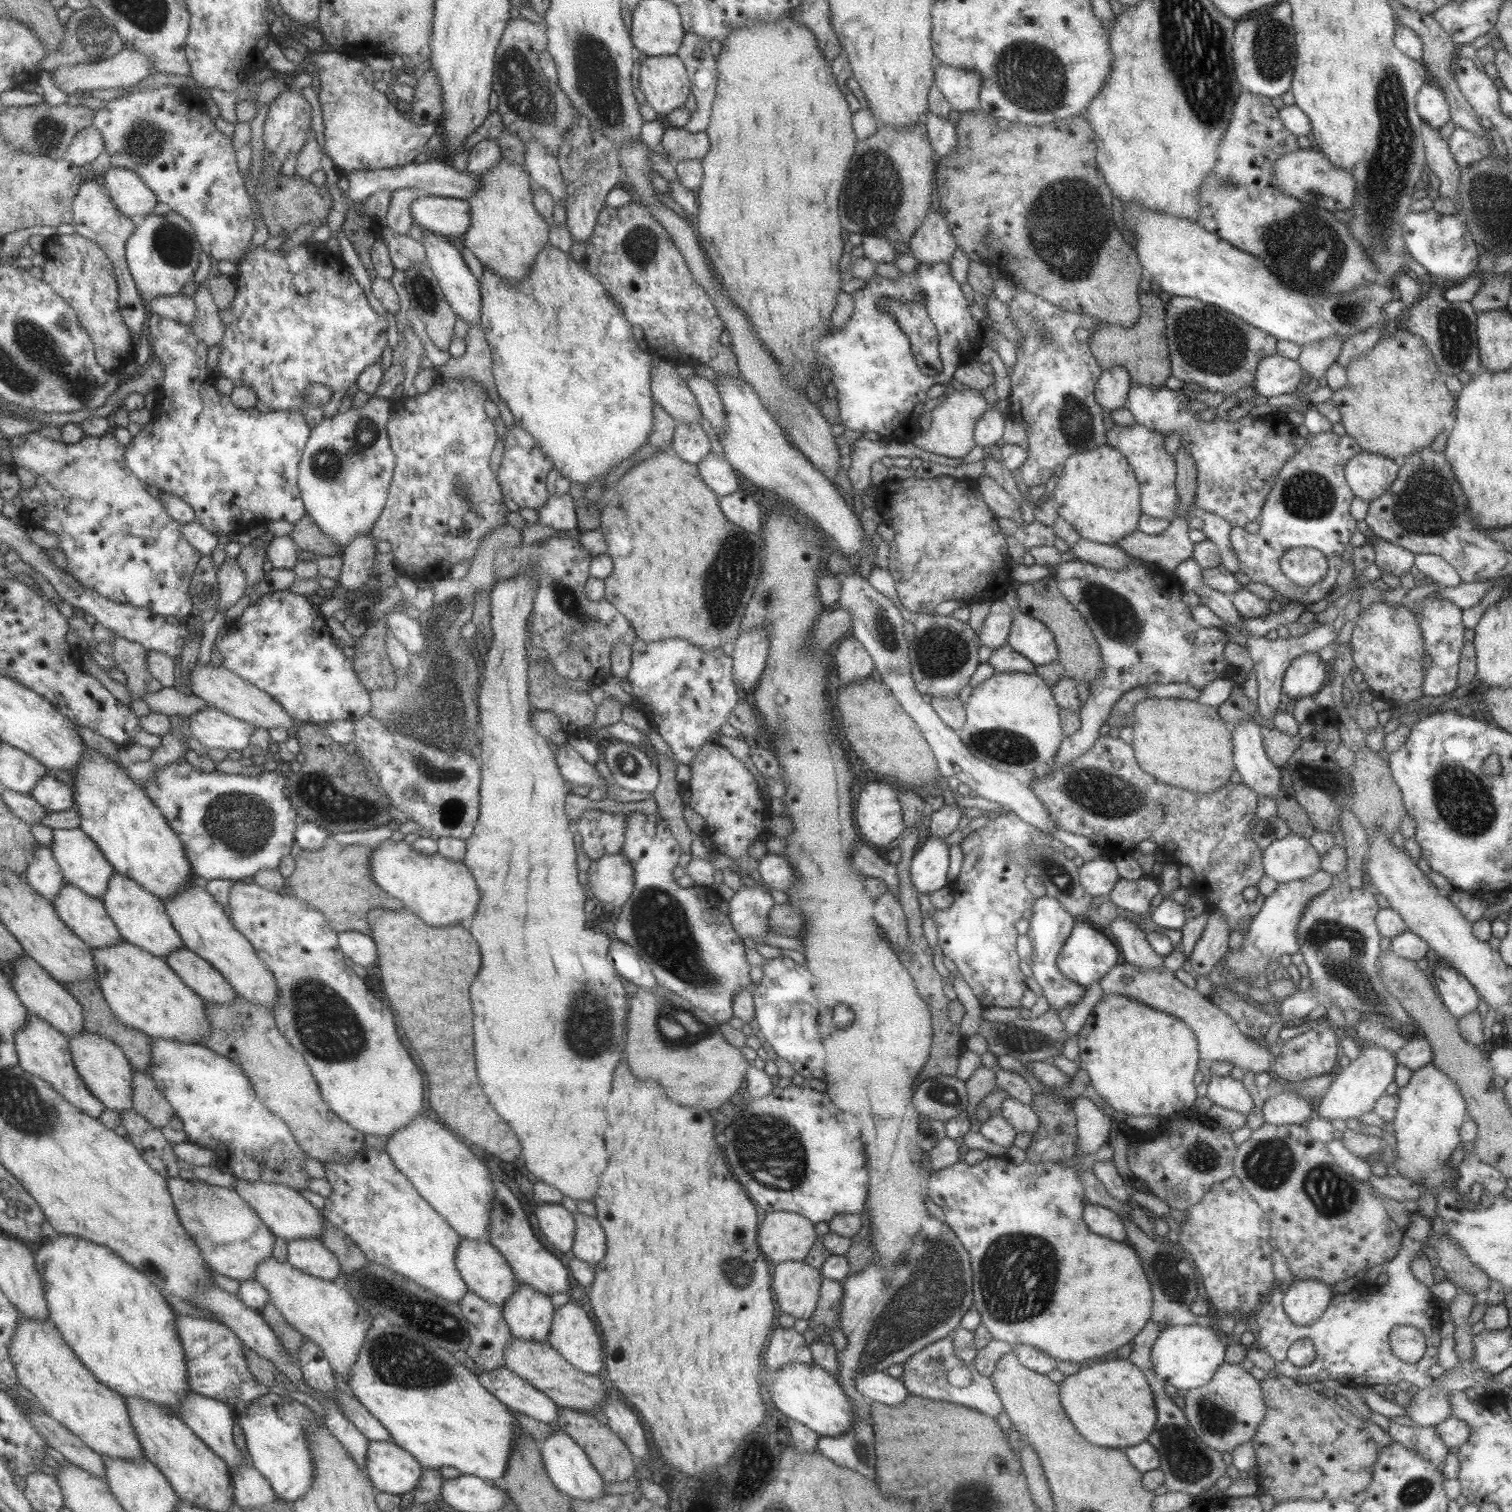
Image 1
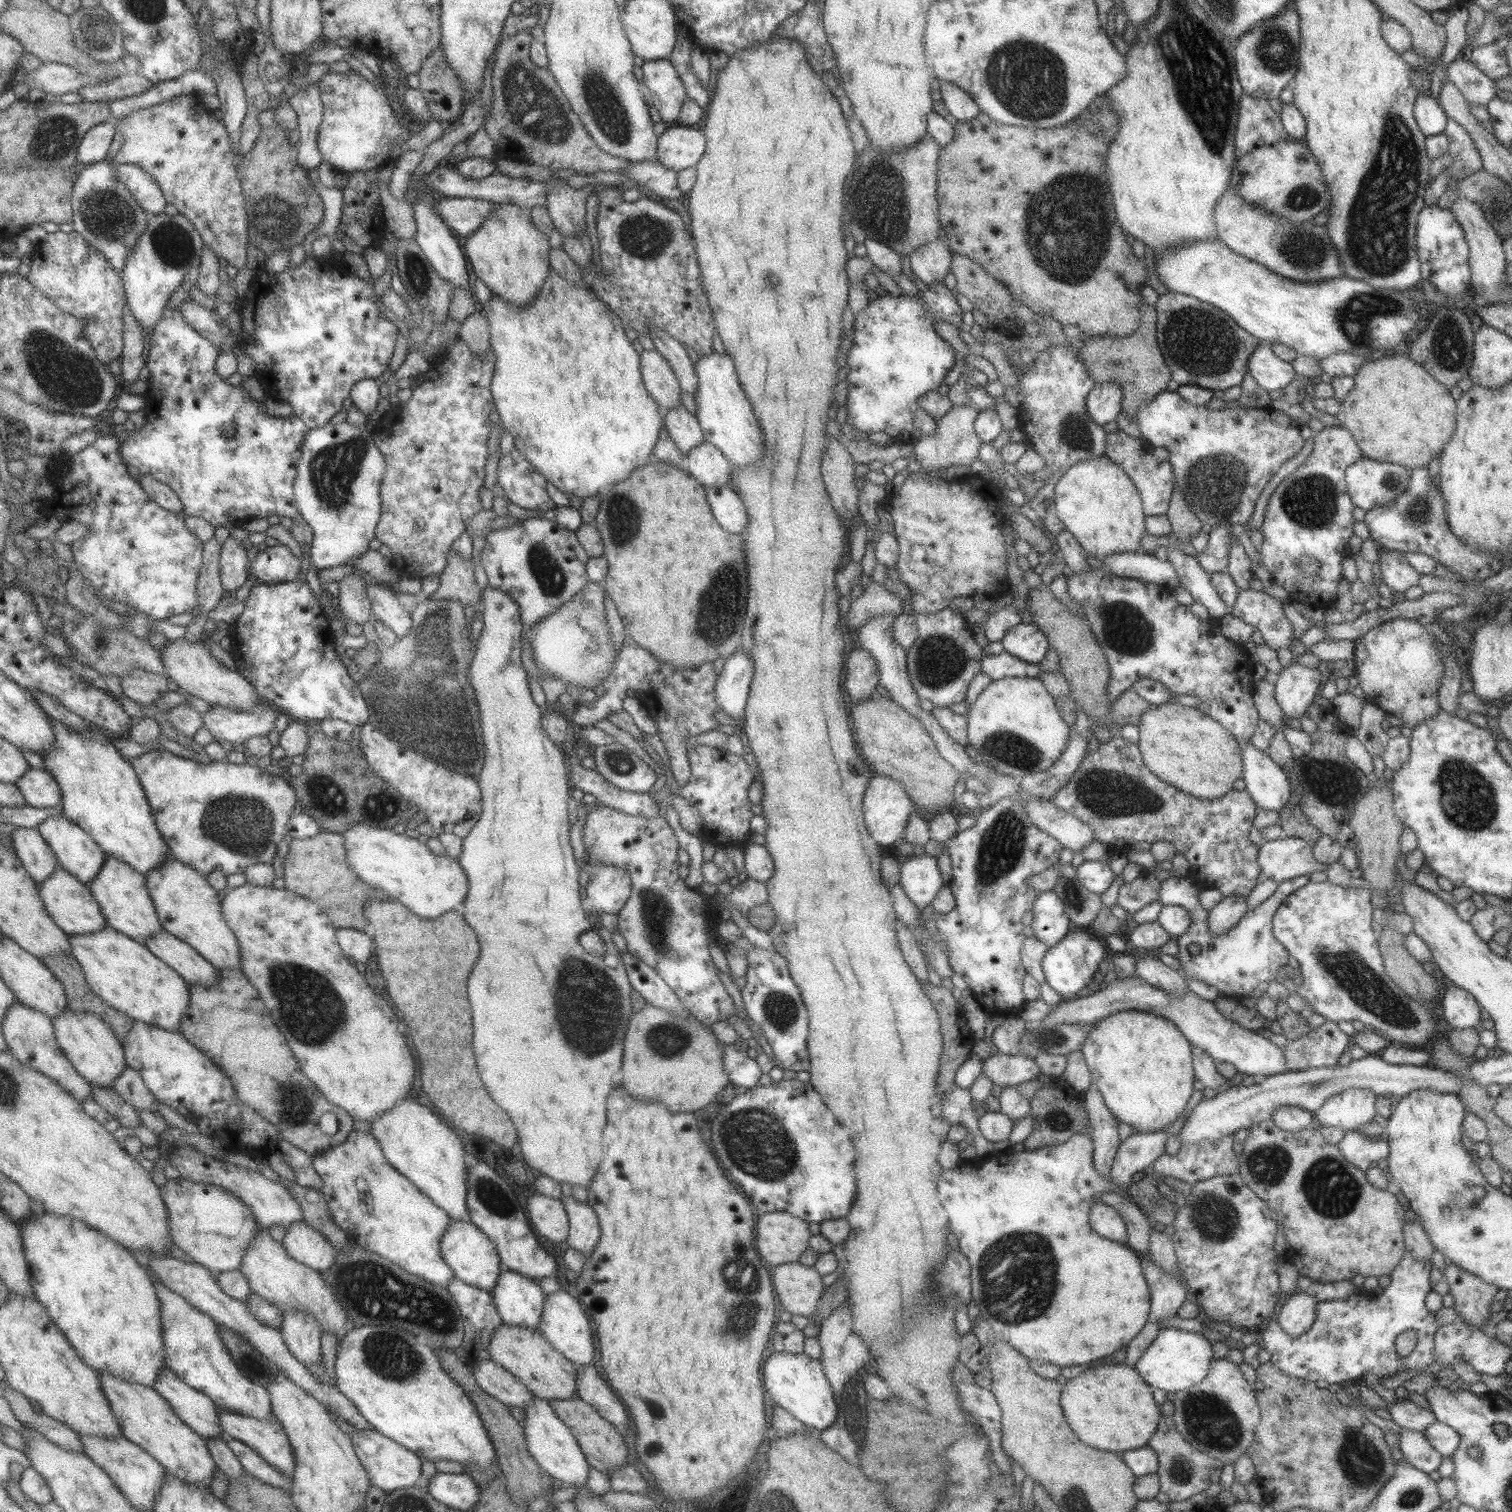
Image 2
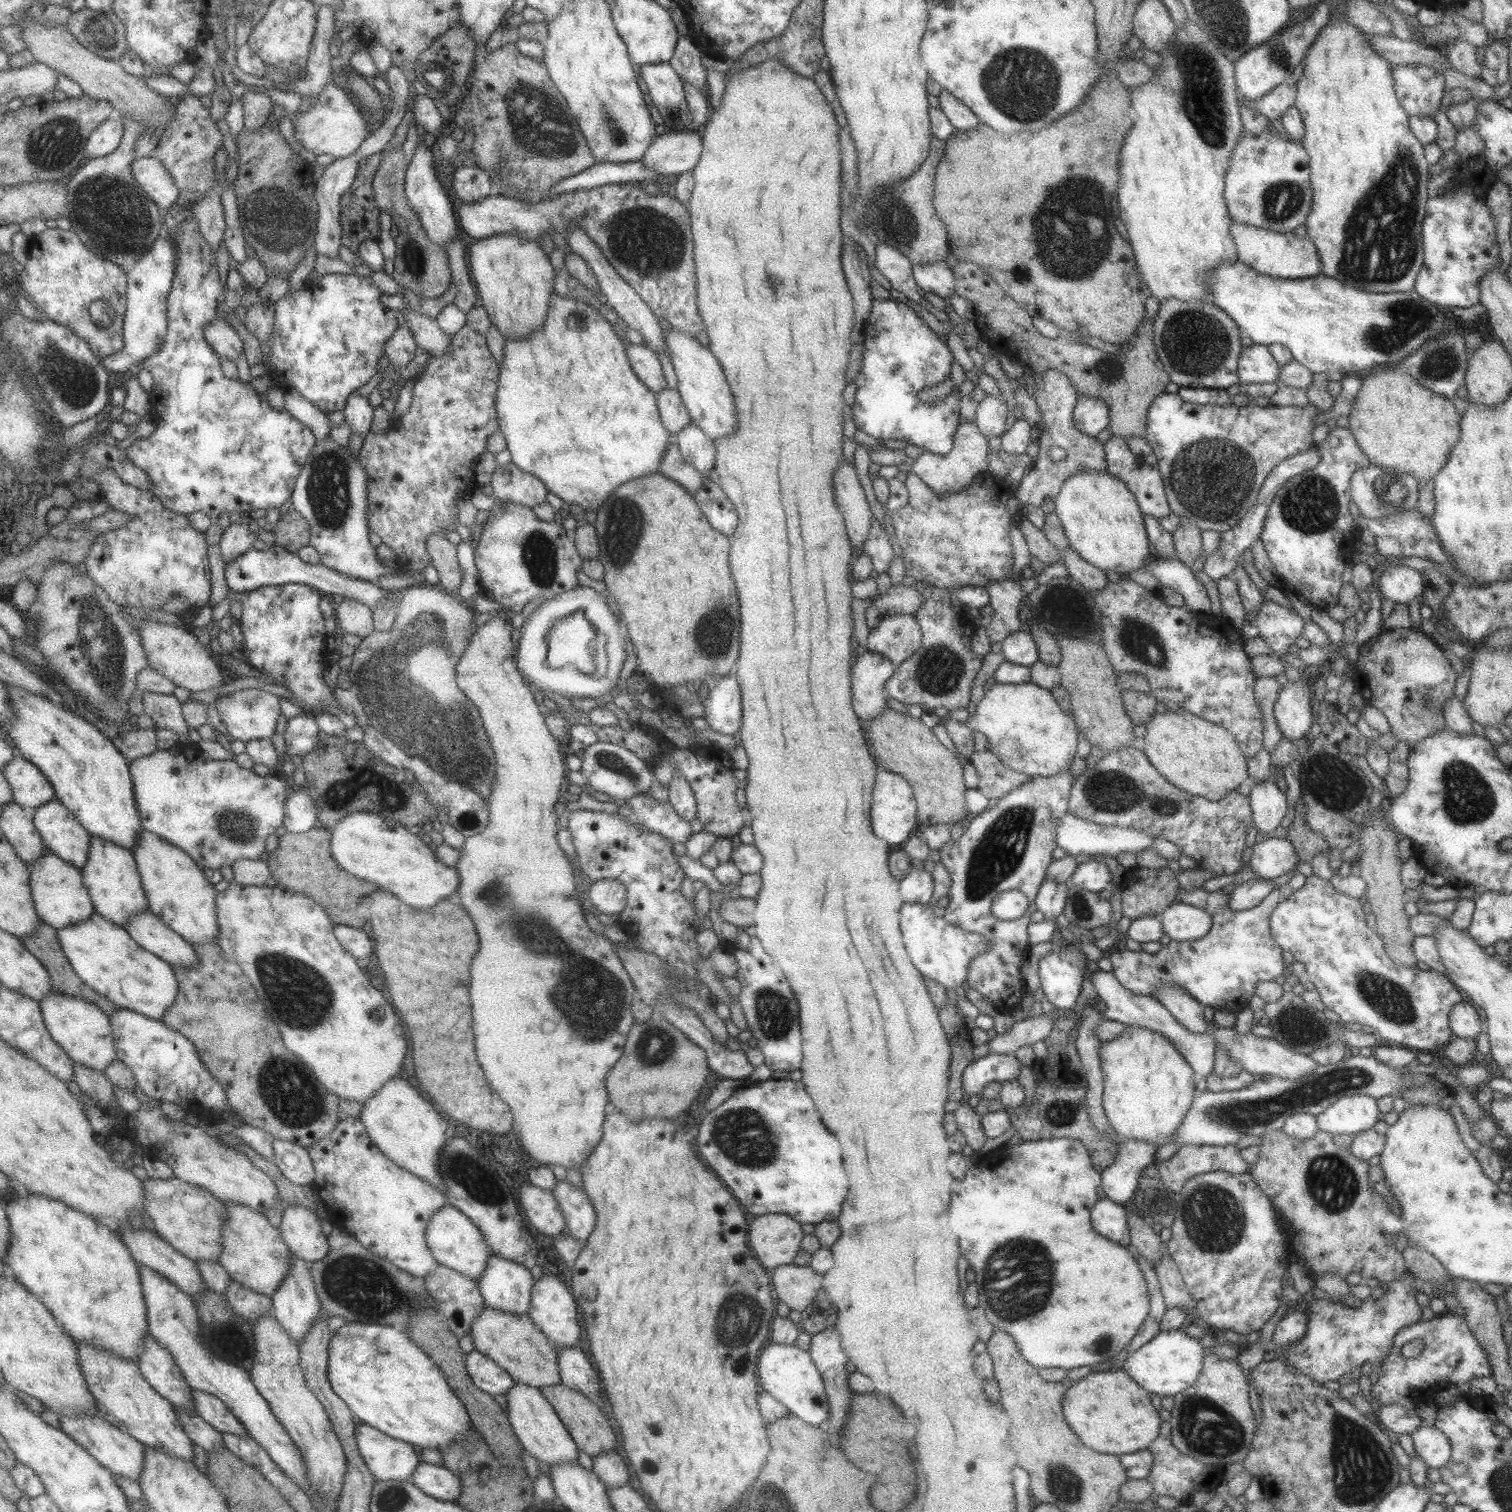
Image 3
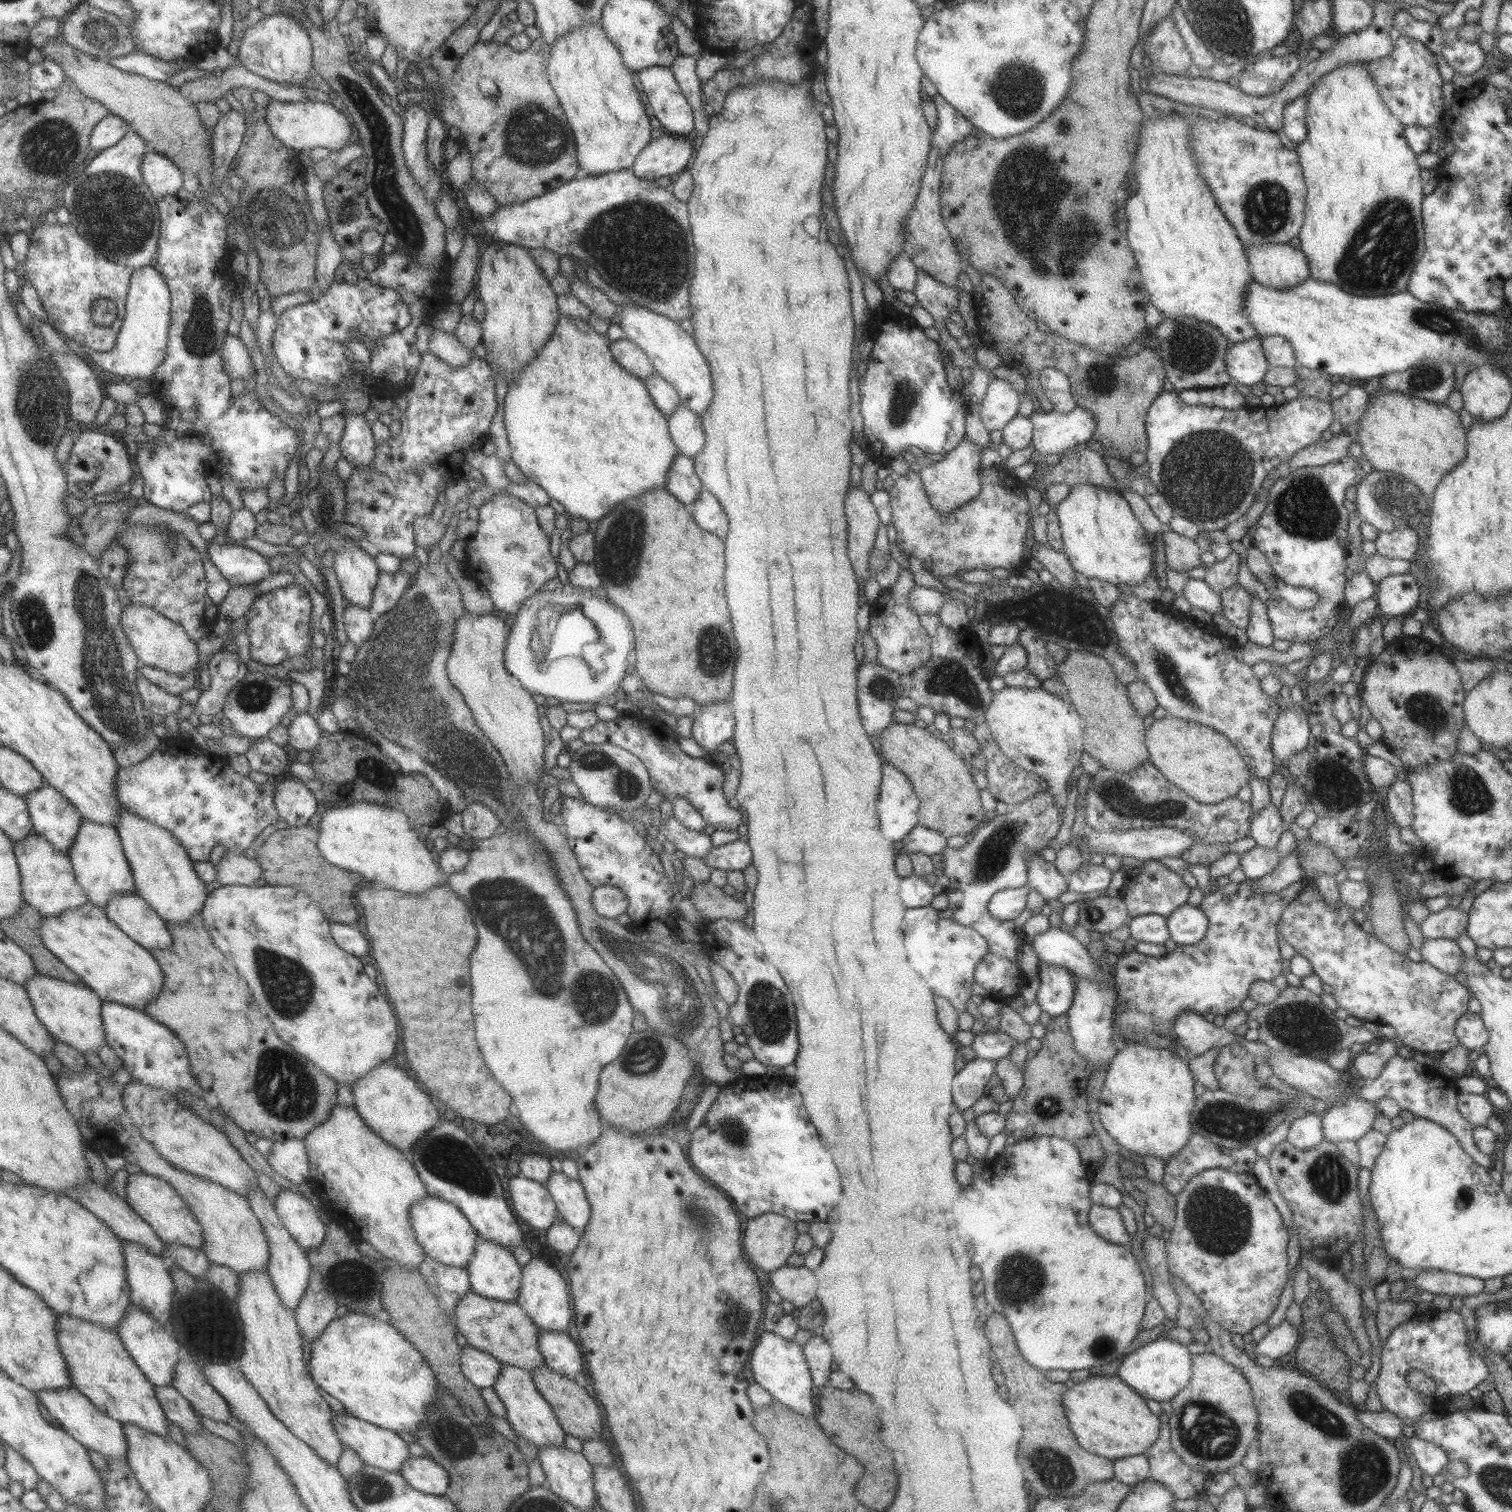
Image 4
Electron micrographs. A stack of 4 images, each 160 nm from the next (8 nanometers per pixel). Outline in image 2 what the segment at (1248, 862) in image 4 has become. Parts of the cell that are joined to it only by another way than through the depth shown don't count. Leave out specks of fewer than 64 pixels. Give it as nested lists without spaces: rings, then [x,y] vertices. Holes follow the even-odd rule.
[[[1284,835],[1275,840],[1261,841],[1256,858],[1261,877],[1277,884],[1314,872],[1325,873],[1328,866],[1315,859],[1312,846],[1304,840]]]

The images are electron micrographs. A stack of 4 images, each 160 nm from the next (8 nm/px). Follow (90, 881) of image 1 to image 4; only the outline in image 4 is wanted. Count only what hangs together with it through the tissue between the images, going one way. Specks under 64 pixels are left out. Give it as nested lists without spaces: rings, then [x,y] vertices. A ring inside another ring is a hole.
[[[48,782],[26,794],[34,830],[67,854],[84,821],[80,810]]]

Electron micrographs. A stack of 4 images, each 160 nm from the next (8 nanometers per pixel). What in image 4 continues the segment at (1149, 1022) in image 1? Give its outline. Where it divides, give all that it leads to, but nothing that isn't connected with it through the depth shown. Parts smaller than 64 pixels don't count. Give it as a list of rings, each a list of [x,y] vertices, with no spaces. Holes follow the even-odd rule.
[[[1141,1042],[1119,1046],[1100,1090],[1100,1123],[1119,1148],[1167,1162],[1194,1134],[1190,1121],[1196,1099],[1193,1084],[1187,1061],[1170,1050]]]

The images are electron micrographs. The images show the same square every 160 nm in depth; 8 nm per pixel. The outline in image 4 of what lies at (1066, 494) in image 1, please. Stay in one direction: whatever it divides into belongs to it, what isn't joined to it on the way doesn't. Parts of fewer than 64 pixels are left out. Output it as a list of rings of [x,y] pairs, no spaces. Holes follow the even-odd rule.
[[[1078,484],[1070,489],[1067,496],[1053,508],[1058,519],[1062,552],[1071,568],[1085,578],[1096,578],[1115,586],[1123,584],[1138,586],[1147,576],[1153,575],[1154,548],[1151,539],[1135,519],[1128,502],[1119,490],[1101,488],[1092,484]]]

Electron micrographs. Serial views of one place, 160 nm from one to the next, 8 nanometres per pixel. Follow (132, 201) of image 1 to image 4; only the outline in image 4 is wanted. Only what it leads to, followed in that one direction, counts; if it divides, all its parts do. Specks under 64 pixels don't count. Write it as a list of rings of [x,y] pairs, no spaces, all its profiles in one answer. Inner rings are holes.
[[[151,150],[146,154],[142,171],[146,184],[156,198],[183,190],[183,171],[170,157]]]

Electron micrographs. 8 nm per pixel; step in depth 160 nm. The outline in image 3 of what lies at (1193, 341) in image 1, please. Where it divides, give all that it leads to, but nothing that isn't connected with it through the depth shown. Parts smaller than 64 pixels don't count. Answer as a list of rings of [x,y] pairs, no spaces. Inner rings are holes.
[[[1169,298],[1158,304],[1152,318],[1152,341],[1169,381],[1179,387],[1227,389],[1237,384],[1236,362],[1242,350],[1240,329],[1211,302],[1181,302]]]

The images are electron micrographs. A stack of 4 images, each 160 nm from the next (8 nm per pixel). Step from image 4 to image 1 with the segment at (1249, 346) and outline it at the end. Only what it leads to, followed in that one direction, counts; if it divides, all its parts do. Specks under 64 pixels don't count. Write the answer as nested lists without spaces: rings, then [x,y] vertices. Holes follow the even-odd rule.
[[[1277,354],[1264,356],[1256,366],[1255,380],[1252,383],[1254,391],[1267,398],[1297,393],[1301,369],[1296,360]]]

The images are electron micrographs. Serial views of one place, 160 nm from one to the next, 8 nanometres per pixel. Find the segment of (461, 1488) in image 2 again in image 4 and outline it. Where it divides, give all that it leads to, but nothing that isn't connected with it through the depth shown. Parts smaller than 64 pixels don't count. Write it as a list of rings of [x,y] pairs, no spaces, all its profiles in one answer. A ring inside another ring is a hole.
[[[409,1455],[401,1462],[398,1471],[409,1487],[415,1491],[442,1496],[449,1488],[449,1479],[447,1479],[445,1469],[429,1458]]]

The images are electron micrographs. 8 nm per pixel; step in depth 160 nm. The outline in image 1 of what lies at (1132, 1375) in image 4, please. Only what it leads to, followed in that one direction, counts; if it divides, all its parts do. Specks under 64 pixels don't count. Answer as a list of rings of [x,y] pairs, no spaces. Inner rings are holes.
[[[1198,1324],[1167,1326],[1157,1335],[1150,1351],[1153,1372],[1163,1383],[1179,1390],[1179,1393],[1204,1386],[1224,1362],[1226,1348],[1216,1334],[1216,1327],[1203,1328]]]

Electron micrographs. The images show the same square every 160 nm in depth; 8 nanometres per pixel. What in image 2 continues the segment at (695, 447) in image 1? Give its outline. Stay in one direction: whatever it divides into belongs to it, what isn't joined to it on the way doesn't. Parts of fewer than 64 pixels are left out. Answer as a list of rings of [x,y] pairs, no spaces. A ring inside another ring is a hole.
[[[682,405],[662,411],[662,426],[667,428],[668,435],[681,452],[681,456],[687,456],[693,446],[705,441],[697,418]]]

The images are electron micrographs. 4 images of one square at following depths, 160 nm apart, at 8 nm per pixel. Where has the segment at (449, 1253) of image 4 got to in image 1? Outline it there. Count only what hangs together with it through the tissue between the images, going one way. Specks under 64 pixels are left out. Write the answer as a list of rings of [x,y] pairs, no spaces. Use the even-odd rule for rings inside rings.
[[[460,1237],[455,1247],[454,1265],[461,1280],[469,1291],[483,1300],[500,1307],[519,1284],[507,1261],[487,1240],[463,1239]]]

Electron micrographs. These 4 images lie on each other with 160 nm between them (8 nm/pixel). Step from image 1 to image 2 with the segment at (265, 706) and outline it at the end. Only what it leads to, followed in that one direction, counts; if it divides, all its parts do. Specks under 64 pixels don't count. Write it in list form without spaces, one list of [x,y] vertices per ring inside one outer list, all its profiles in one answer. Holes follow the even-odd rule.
[[[185,638],[169,640],[161,651],[167,675],[181,690],[195,698],[201,698],[210,706],[221,705],[243,710],[264,700],[255,693],[254,686],[246,677],[239,675],[237,671],[231,672],[227,669],[209,653],[203,642],[188,643]]]

